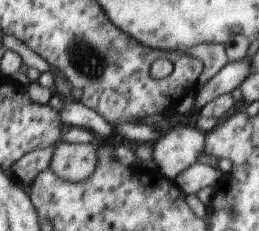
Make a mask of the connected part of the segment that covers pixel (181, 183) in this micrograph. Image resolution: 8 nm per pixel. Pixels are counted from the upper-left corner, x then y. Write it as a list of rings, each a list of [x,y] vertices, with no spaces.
[[[202,163],[189,164],[183,172],[179,172],[174,179],[177,188],[183,194],[195,194],[197,190],[205,188],[205,186],[214,187],[216,182],[222,177],[216,167],[209,166]]]

